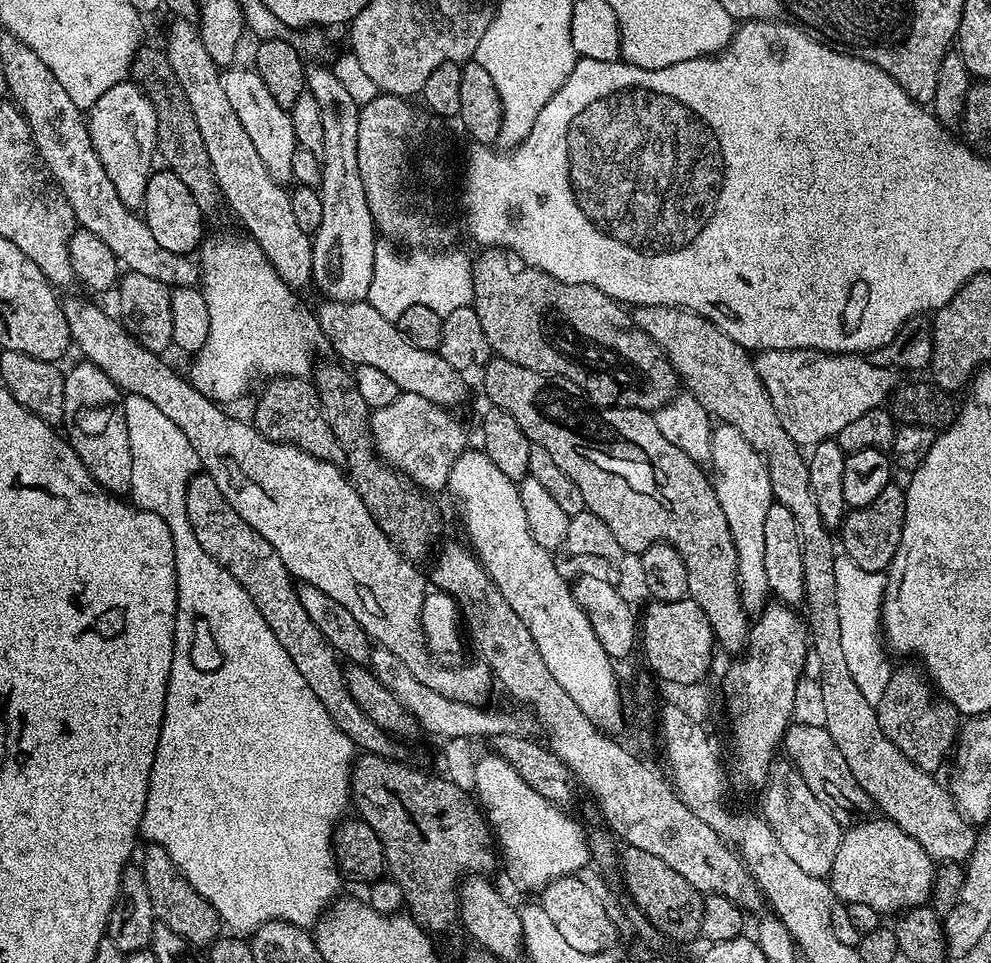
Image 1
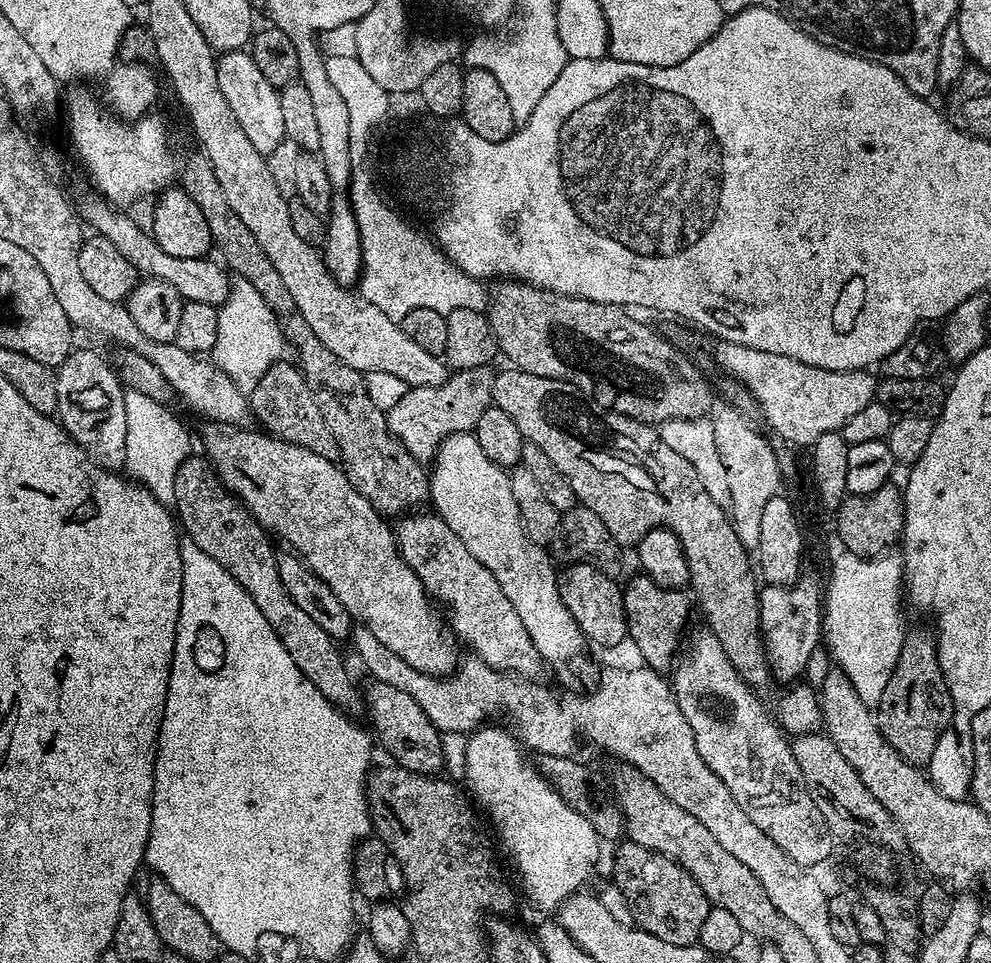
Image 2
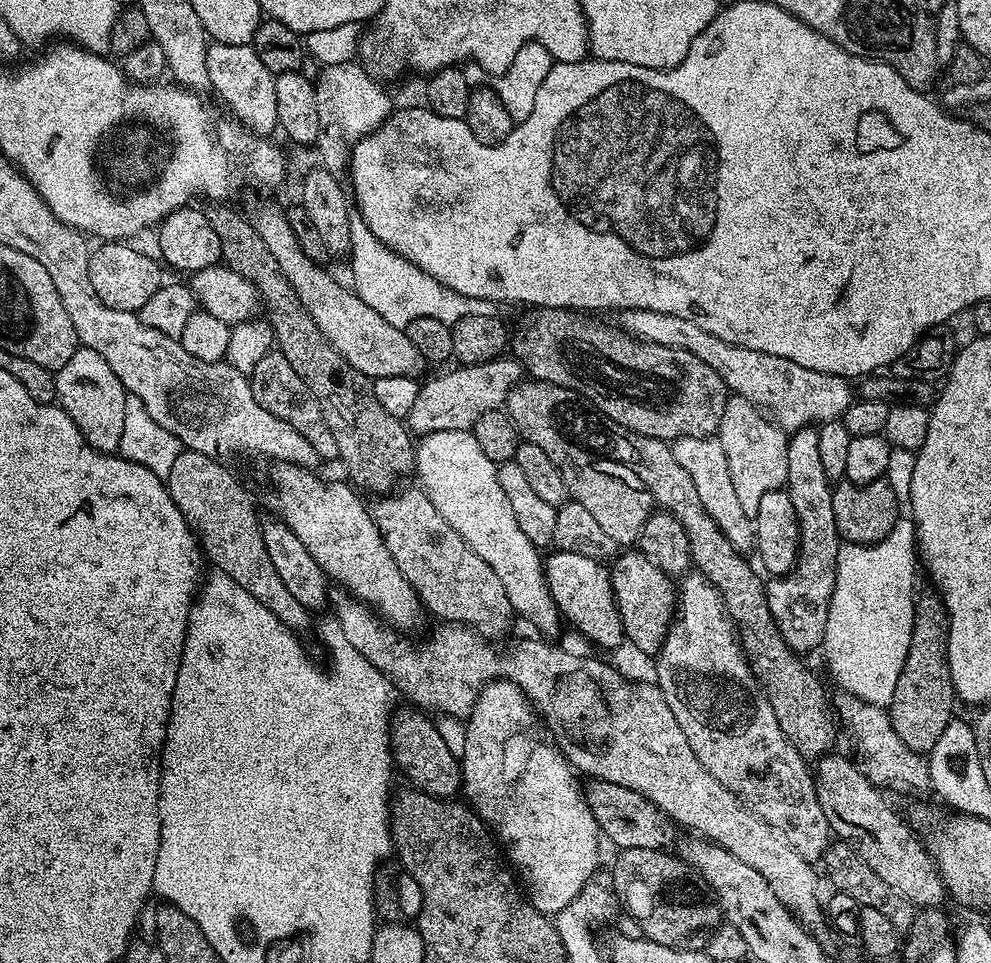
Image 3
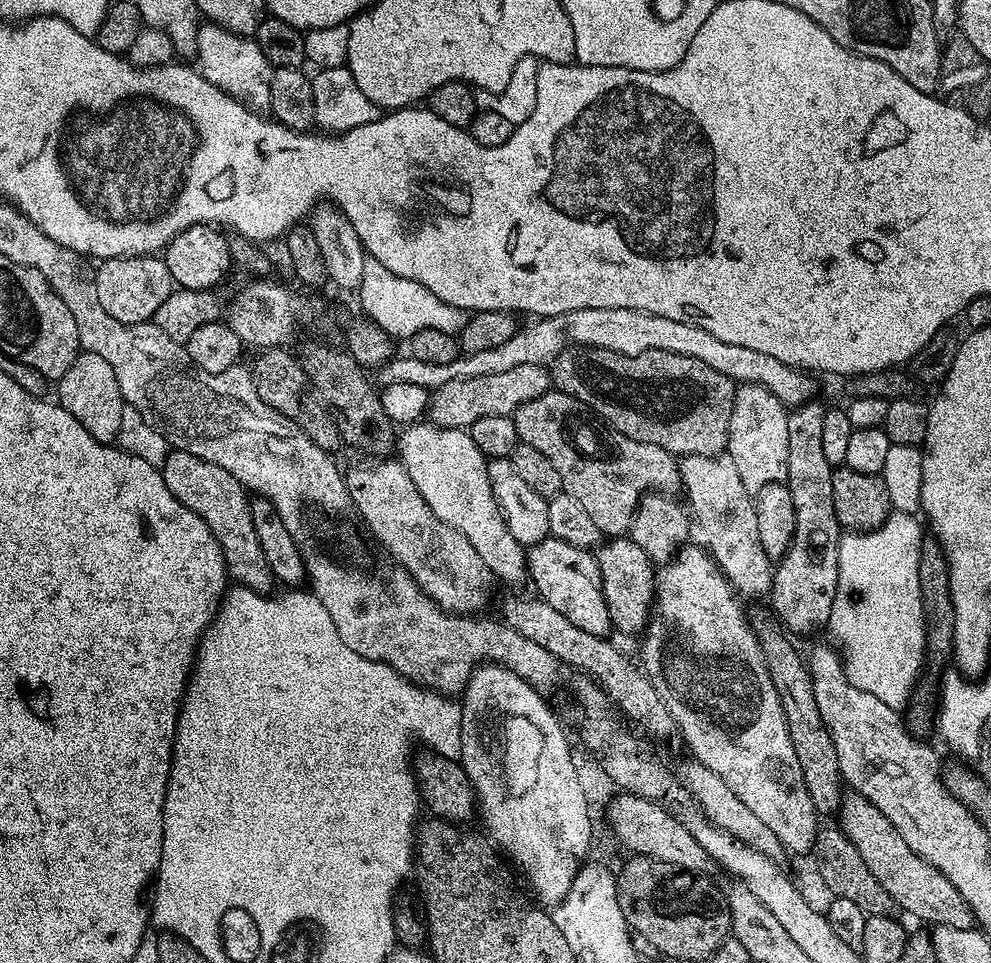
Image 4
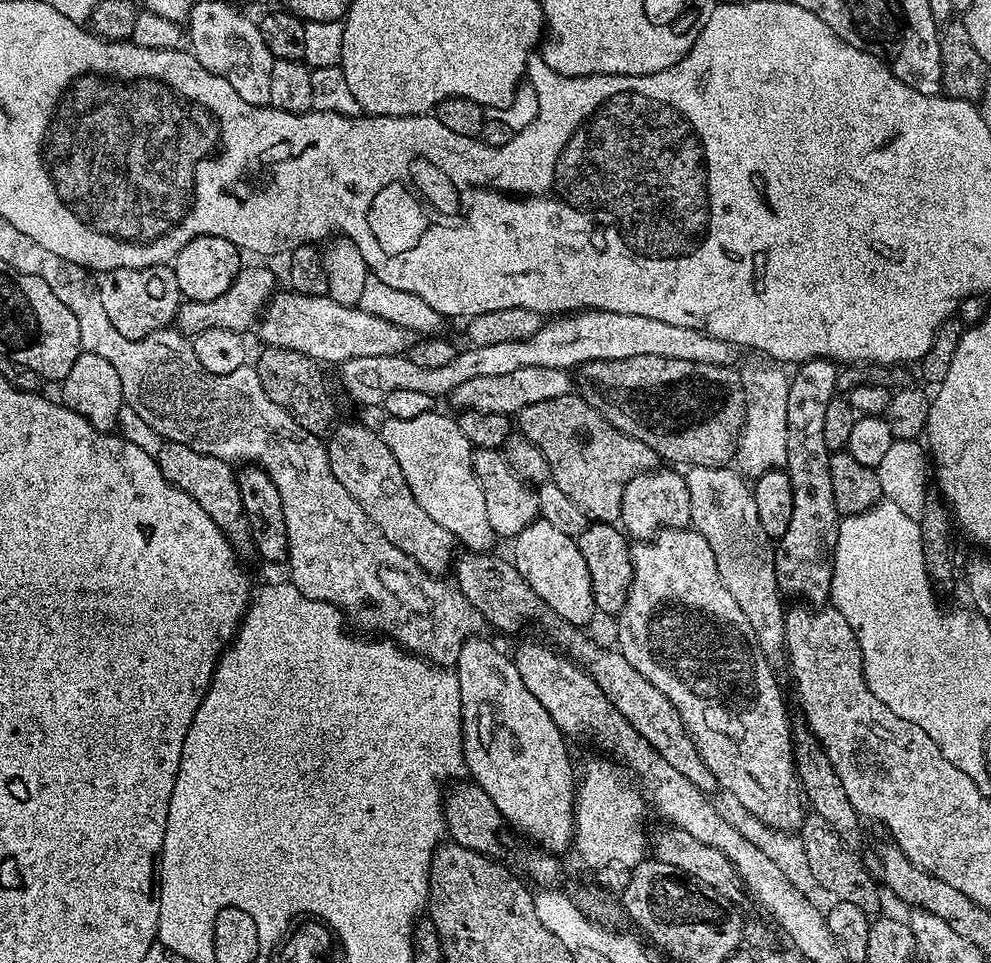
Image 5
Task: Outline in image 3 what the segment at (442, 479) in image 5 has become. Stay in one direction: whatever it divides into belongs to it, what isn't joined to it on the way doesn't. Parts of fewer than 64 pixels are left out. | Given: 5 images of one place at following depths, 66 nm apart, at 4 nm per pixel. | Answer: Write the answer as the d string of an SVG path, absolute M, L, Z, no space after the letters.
M451 428L421 435L415 450L414 472L415 475L420 475L419 487L423 488L429 496L435 509L465 539L471 550L474 550L474 553L478 554L479 558L482 558L482 561L498 574L498 579L502 582L507 597L510 598L513 613L517 617L525 616L540 631L537 633L548 638L555 637L561 631L562 617L546 586L541 549L532 544L530 538L526 538L526 534L522 534L522 530L519 529L518 520L514 518L514 510L510 510L510 502L506 502L506 493L498 482L497 464L490 462L490 458L486 458L486 454L478 450L478 442L474 442L471 431L463 428Z

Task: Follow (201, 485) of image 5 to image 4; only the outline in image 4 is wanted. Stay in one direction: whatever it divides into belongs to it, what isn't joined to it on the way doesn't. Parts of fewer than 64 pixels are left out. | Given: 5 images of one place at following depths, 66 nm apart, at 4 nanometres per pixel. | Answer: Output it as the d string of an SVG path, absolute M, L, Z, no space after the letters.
M179 450L169 451L162 465L166 487L170 494L182 502L214 534L218 546L222 550L224 566L228 569L229 577L237 585L249 588L261 594L273 591L274 577L266 557L262 554L262 542L258 542L258 534L254 530L254 518L250 514L250 496L243 484L234 478L222 466L214 466L214 462L206 462L206 458L198 458L189 452Z

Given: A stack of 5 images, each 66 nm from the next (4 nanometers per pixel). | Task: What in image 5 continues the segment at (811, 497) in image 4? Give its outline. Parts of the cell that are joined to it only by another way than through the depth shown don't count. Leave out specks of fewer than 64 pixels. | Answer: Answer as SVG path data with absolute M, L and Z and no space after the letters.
M806 360L795 369L786 402L786 471L792 487L792 517L784 536L775 545L774 570L785 597L797 596L808 606L824 606L832 595L834 550L841 515L830 486L830 449L822 434L826 406L837 395L837 365L831 360Z

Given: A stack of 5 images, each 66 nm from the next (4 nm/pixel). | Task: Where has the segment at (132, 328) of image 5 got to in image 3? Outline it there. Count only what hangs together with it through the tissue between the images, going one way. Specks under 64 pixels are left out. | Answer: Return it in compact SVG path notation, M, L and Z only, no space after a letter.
M104 242L96 246L100 248L93 247L88 258L90 286L94 286L94 294L98 294L106 306L123 312L139 313L140 308L146 306L146 298L151 298L165 283L166 276L161 261L155 255L147 256L132 246L128 242Z

